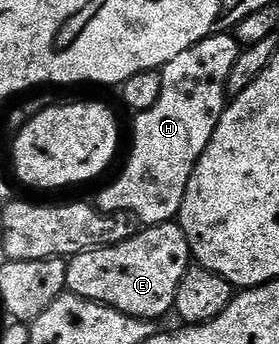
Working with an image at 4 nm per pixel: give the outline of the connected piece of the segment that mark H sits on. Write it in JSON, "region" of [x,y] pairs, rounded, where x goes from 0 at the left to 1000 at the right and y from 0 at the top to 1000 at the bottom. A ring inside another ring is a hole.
{"region":[[[828,93],[771,96],[724,113],[695,137],[652,148],[652,160],[624,160],[624,172],[609,172],[609,183],[595,183],[570,203],[581,276],[566,276],[566,299],[552,299],[538,323],[484,331],[487,355],[473,363],[473,448],[462,451],[459,483],[434,497],[430,517],[362,555],[351,596],[369,616],[452,619],[505,645],[516,640],[520,657],[584,654],[591,642],[613,642],[642,622],[667,544],[681,532],[681,509],[695,509],[710,462],[724,462],[753,404],[767,404],[767,381],[824,291],[824,206],[860,169],[864,151],[867,134]]]}

